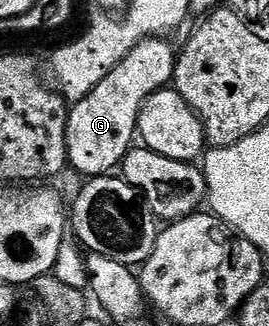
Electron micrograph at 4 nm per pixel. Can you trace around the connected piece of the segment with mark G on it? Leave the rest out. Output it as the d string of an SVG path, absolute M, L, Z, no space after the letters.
M164 37L146 38L109 72L93 91L72 103L67 120L67 162L72 169L86 179L91 179L112 175L120 167L130 150L134 149L135 139L138 137L137 122L140 119L140 110L153 93L166 89L172 83L177 55L178 51L173 50L172 44Z

